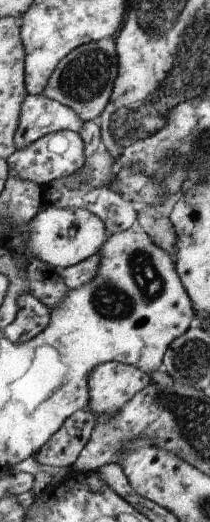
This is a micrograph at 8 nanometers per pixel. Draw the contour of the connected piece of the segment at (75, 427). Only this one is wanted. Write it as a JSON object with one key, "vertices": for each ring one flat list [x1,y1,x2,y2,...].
{"vertices":[[87,409,77,410,45,442,33,458,41,465,70,468,91,437,95,416]]}

